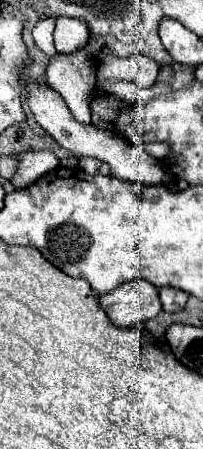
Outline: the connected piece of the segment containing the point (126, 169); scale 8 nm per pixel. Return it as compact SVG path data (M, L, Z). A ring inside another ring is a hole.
M32 84L30 86L28 104L30 104L30 110L34 112L36 122L58 142L58 146L62 146L64 150L68 150L78 160L80 158L98 158L100 162L108 162L110 164L111 175L116 176L119 180L136 182L137 184L147 186L162 184L164 166L162 166L160 160L152 158L142 148L132 146L124 136L120 136L120 134L116 134L112 130L100 130L94 124L88 124L88 126L80 124L72 116L72 112L68 110L68 106L62 100L62 96L58 92L54 92L50 86Z

